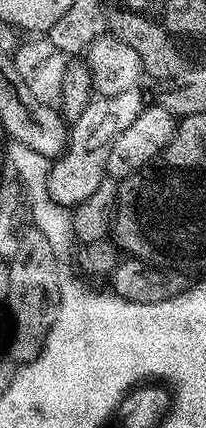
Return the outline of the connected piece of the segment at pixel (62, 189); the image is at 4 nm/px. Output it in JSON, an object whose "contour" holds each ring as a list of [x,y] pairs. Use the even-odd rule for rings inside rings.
{"contour":[[[132,88],[125,92],[117,92],[117,96],[96,97],[87,105],[85,112],[81,112],[81,116],[70,123],[67,149],[47,171],[49,190],[59,206],[74,208],[81,204],[81,200],[89,200],[89,196],[93,196],[93,192],[97,192],[97,188],[108,177],[107,161],[113,140],[117,136],[121,136],[121,132],[125,132],[125,128],[129,128],[129,124],[133,124],[133,120],[137,120],[137,116],[141,116],[144,108],[145,101],[143,102],[142,92],[139,91],[139,88]]]}

